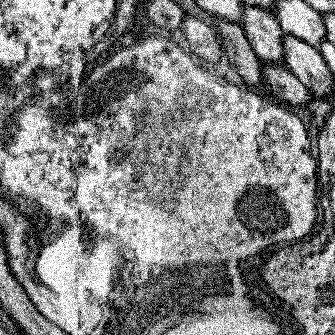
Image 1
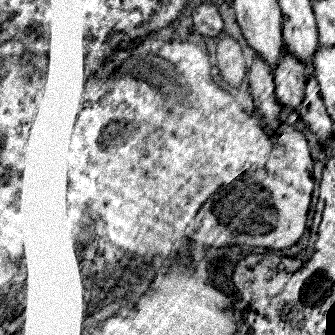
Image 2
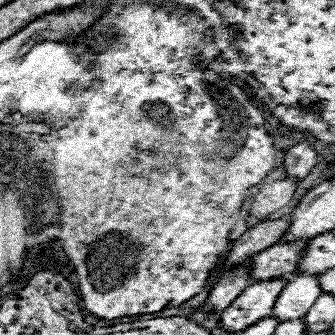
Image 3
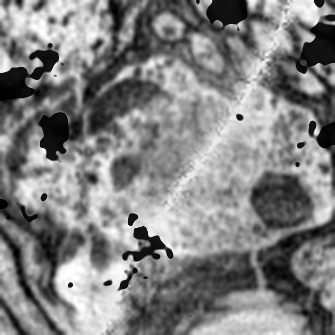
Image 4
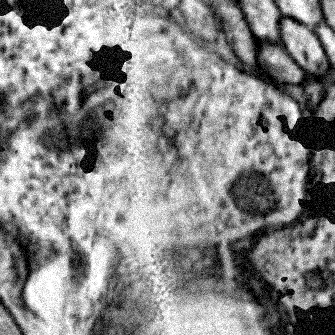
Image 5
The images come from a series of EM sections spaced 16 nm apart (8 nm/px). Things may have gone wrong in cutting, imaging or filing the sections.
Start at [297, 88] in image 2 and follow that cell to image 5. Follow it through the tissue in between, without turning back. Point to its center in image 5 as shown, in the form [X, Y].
[260, 10]

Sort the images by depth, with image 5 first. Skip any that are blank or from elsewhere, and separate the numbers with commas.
5, 1, 4, 3, 2

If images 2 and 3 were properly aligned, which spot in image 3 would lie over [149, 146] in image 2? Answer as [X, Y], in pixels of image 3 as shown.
[161, 154]

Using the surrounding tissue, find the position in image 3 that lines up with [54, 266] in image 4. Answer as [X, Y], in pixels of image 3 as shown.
[63, 42]

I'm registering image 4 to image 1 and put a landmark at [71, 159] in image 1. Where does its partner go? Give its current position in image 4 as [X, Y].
[79, 175]

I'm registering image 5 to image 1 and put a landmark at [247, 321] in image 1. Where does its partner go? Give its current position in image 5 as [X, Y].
[236, 303]

